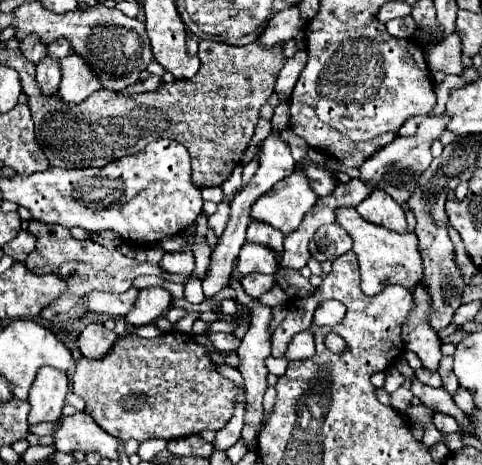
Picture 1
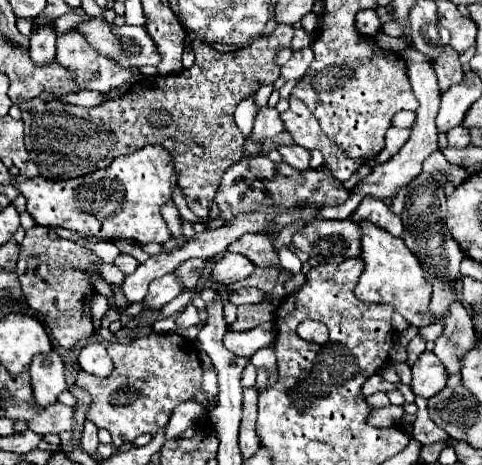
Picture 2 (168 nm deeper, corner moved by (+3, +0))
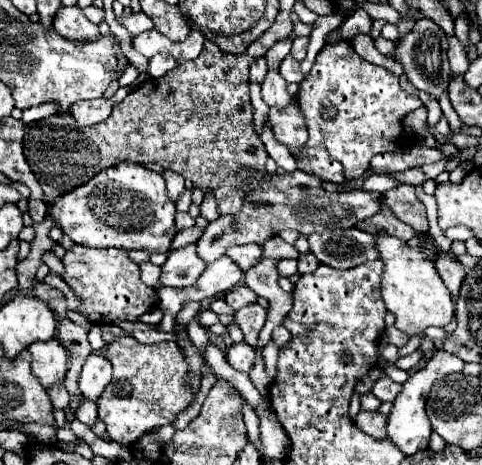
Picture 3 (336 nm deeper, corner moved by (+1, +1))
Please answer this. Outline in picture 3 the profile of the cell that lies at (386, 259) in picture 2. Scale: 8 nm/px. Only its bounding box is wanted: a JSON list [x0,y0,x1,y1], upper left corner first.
[379,233,455,337]

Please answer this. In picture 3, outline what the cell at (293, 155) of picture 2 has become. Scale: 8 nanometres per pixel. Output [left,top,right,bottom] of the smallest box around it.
[269,101,307,151]

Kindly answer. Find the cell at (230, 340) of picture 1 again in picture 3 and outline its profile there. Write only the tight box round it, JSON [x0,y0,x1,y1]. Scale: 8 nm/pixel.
[227,343,255,373]

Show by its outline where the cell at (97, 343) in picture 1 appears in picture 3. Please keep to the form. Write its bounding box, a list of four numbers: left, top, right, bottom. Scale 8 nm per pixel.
[79,353,111,401]

